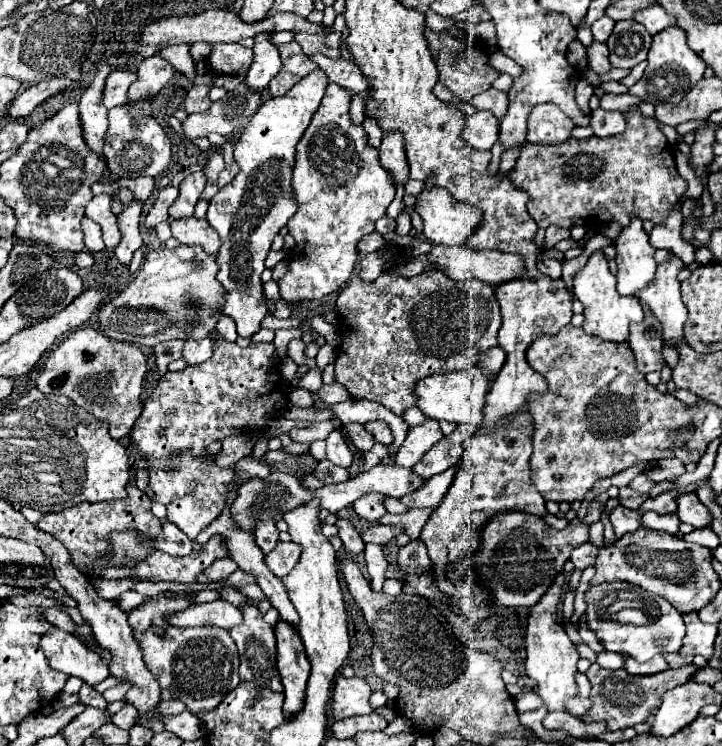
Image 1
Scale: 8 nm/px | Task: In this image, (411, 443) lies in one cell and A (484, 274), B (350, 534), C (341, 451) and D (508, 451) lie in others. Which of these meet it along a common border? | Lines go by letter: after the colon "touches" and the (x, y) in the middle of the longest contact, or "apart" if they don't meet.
A: apart
B: apart
C: apart
D: apart

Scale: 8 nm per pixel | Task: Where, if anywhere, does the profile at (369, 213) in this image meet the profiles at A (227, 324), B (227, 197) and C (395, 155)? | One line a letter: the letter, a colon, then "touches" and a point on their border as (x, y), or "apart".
A: apart
B: touches (295, 155)
C: touches (385, 167)

